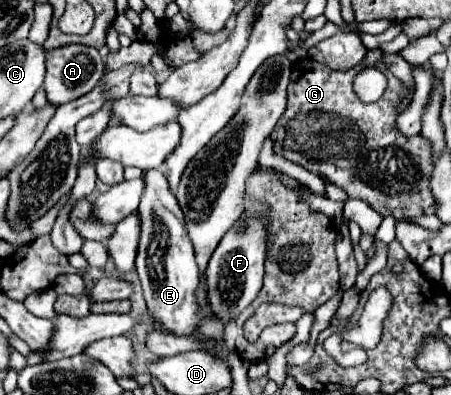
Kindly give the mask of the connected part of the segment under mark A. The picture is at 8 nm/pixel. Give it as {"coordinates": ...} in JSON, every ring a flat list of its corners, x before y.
{"coordinates":[[67,45,61,49,47,51,47,75,45,75,45,93,49,105,65,105,69,101,75,101,77,97,83,97,89,93,97,81,101,79,105,69,105,63,99,57,99,51,89,47,89,45]]}

